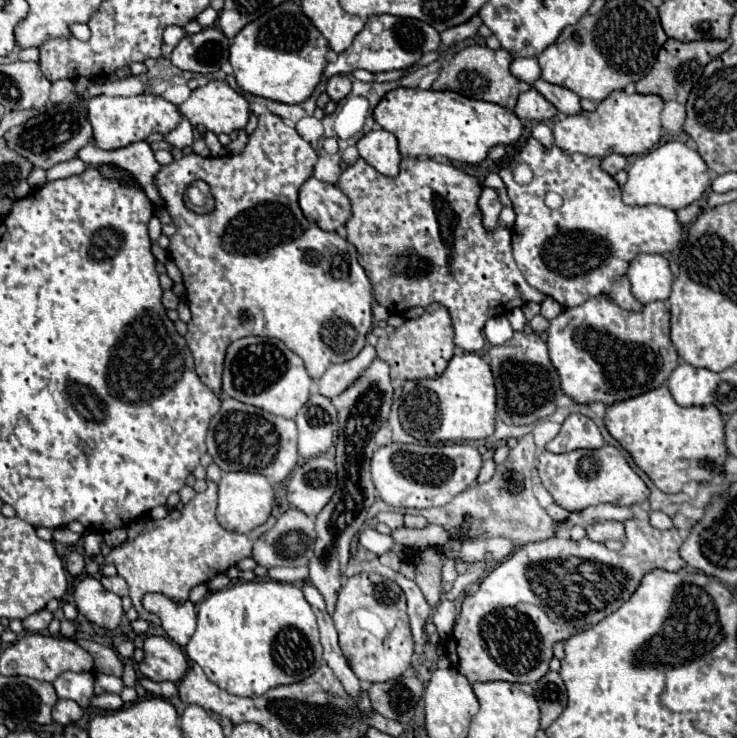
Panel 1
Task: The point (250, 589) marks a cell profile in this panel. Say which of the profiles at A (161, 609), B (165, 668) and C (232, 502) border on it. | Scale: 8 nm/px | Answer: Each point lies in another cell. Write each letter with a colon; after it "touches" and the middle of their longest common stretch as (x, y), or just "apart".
A: touches (195, 627)
B: touches (186, 656)
C: apart

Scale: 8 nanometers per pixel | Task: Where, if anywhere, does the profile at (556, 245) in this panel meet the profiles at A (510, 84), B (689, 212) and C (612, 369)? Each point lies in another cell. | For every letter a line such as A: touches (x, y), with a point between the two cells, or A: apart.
A: apart
B: touches (678, 219)
C: touches (610, 300)

